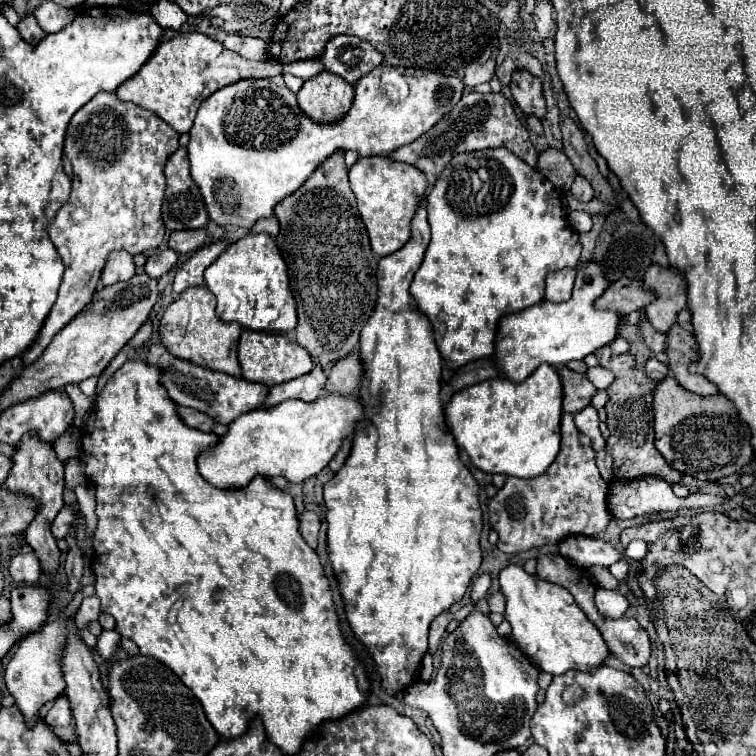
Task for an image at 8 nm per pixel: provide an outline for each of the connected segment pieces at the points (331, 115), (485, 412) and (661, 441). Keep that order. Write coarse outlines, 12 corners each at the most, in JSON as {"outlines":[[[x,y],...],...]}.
{"outlines":[[[328,71],[304,81],[298,107],[316,123],[340,121],[354,87]],[[540,365],[458,391],[456,443],[484,473],[538,477],[560,449],[562,381]],[[654,391],[656,449],[700,481],[754,459],[732,401]]]}

